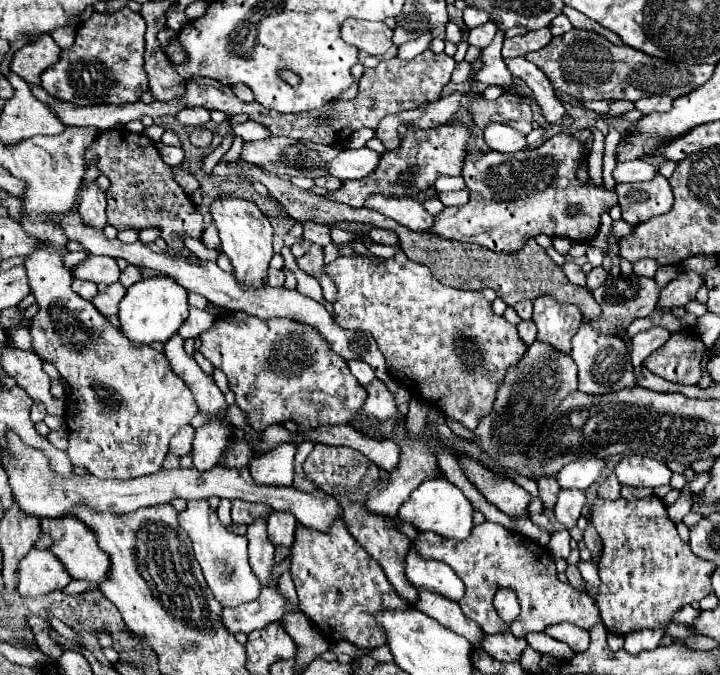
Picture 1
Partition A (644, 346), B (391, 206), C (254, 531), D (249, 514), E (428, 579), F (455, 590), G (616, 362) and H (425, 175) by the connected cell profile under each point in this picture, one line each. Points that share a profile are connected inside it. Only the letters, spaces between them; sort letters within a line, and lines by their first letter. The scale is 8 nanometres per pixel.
A
B
C
D
E F
G
H

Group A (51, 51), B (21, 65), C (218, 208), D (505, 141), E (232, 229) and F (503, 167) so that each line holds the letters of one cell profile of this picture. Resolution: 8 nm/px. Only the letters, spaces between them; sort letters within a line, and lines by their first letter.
A B
C E
D
F

